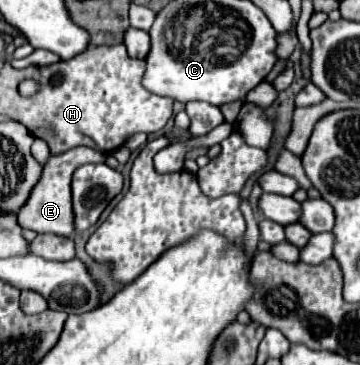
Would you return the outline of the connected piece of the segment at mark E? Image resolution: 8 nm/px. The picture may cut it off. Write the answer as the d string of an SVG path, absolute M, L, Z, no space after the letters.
M85 146L75 147L71 152L65 152L59 156L51 156L43 168L43 176L39 178L39 184L35 184L35 188L31 190L27 204L19 208L19 214L17 214L19 226L33 230L37 234L49 232L57 236L71 236L75 230L73 228L73 208L71 208L71 176L75 168L79 168L79 164L105 162L106 156L103 152Z

